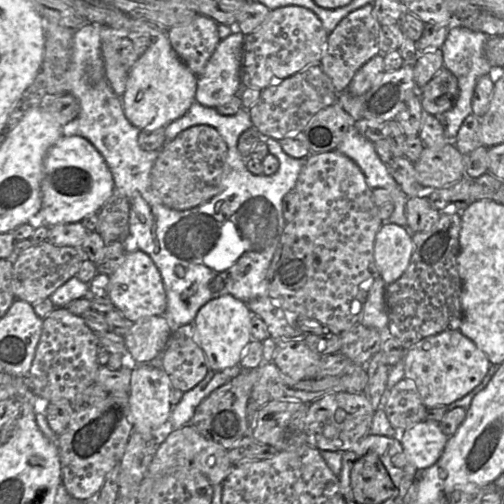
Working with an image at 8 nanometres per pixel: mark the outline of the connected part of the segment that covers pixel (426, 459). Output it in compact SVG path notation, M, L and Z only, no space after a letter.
M434 420L415 423L399 434L407 459L418 471L424 471L439 460L448 439L439 422Z

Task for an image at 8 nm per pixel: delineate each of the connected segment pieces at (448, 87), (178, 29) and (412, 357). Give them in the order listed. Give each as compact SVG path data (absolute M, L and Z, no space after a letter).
M442 67L419 91L423 110L437 115L451 109L459 95L458 80L448 69Z
M197 14L189 23L169 28L170 43L188 68L199 76L221 41L218 24Z
M447 330L428 336L407 349L405 378L411 380L427 408L448 406L477 387L491 363L486 354L459 330Z

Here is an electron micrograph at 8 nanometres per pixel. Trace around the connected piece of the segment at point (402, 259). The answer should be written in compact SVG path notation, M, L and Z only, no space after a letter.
M383 224L379 229L374 248L378 272L389 285L406 271L413 251L412 232L398 224Z

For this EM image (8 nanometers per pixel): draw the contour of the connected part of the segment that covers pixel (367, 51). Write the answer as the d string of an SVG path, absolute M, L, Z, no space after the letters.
M367 4L344 17L329 33L320 66L331 79L337 92L345 92L356 72L371 58L380 54L381 25L373 15L373 5Z

